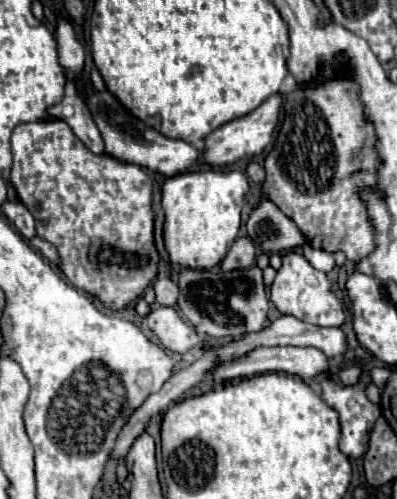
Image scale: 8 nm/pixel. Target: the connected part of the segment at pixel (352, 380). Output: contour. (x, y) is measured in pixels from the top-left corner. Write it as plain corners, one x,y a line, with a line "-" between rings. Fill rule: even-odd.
347,366
340,370
339,379
343,384
356,384
361,374
360,367

